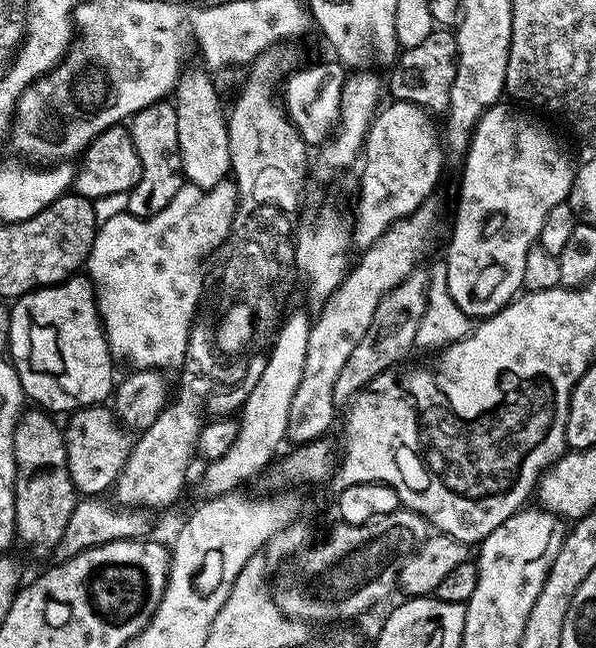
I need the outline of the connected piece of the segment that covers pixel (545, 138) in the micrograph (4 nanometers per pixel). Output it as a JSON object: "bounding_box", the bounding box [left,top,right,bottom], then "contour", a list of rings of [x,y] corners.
{"bounding_box":[446,102,576,318],"contour":[[[504,102],[493,104],[482,113],[463,156],[460,201],[456,204],[456,221],[448,240],[446,282],[449,283],[450,296],[467,316],[487,318],[501,312],[524,288],[526,250],[539,241],[546,214],[550,214],[554,206],[567,201],[576,168],[546,125],[511,112]]]}

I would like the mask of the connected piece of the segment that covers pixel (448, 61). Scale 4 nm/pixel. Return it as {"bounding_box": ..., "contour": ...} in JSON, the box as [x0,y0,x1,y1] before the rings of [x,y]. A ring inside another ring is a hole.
{"bounding_box":[386,30,456,113],"contour":[[[434,30],[430,38],[425,38],[419,46],[405,48],[391,65],[392,72],[386,76],[386,88],[392,91],[392,100],[405,100],[419,108],[428,109],[429,113],[443,113],[448,107],[450,86],[454,86],[456,73],[456,37],[448,30]]]}

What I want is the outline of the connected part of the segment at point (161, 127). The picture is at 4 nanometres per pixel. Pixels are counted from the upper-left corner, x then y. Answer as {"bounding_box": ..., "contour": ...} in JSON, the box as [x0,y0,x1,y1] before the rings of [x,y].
{"bounding_box":[126,99,182,216],"contour":[[[167,99],[146,106],[131,116],[127,130],[132,136],[134,150],[138,150],[140,176],[131,192],[127,193],[126,211],[131,216],[153,216],[170,206],[170,198],[178,194],[182,183],[180,147],[178,146],[178,114],[175,103]]]}

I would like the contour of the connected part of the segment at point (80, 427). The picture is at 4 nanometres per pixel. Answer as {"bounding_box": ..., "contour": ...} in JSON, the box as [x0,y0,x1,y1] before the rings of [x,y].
{"bounding_box":[63,404,133,497],"contour":[[[93,404],[90,408],[80,408],[67,417],[68,425],[63,425],[66,462],[70,478],[77,493],[85,497],[99,497],[113,487],[131,453],[133,441],[123,424],[116,419],[116,413],[104,404]]]}

